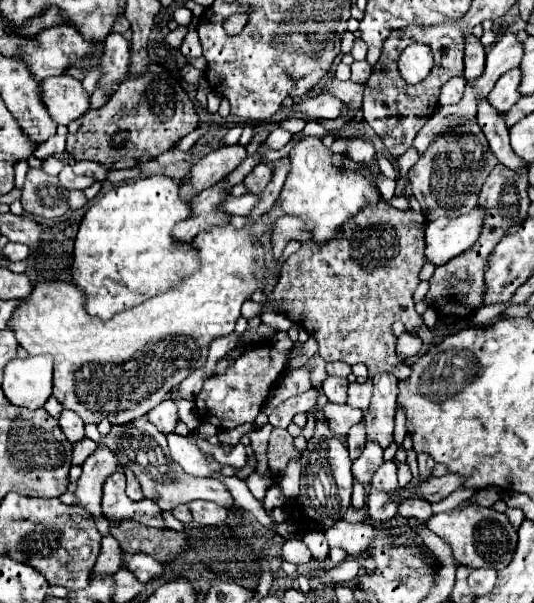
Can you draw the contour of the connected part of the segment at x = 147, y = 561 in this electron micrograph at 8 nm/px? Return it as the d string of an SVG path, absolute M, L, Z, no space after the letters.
M122 553L122 563L126 569L130 569L138 581L146 583L150 581L152 577L160 575L162 573L162 563L158 563L154 557L150 555L142 555L142 553L136 553L136 555L128 555L128 553Z

